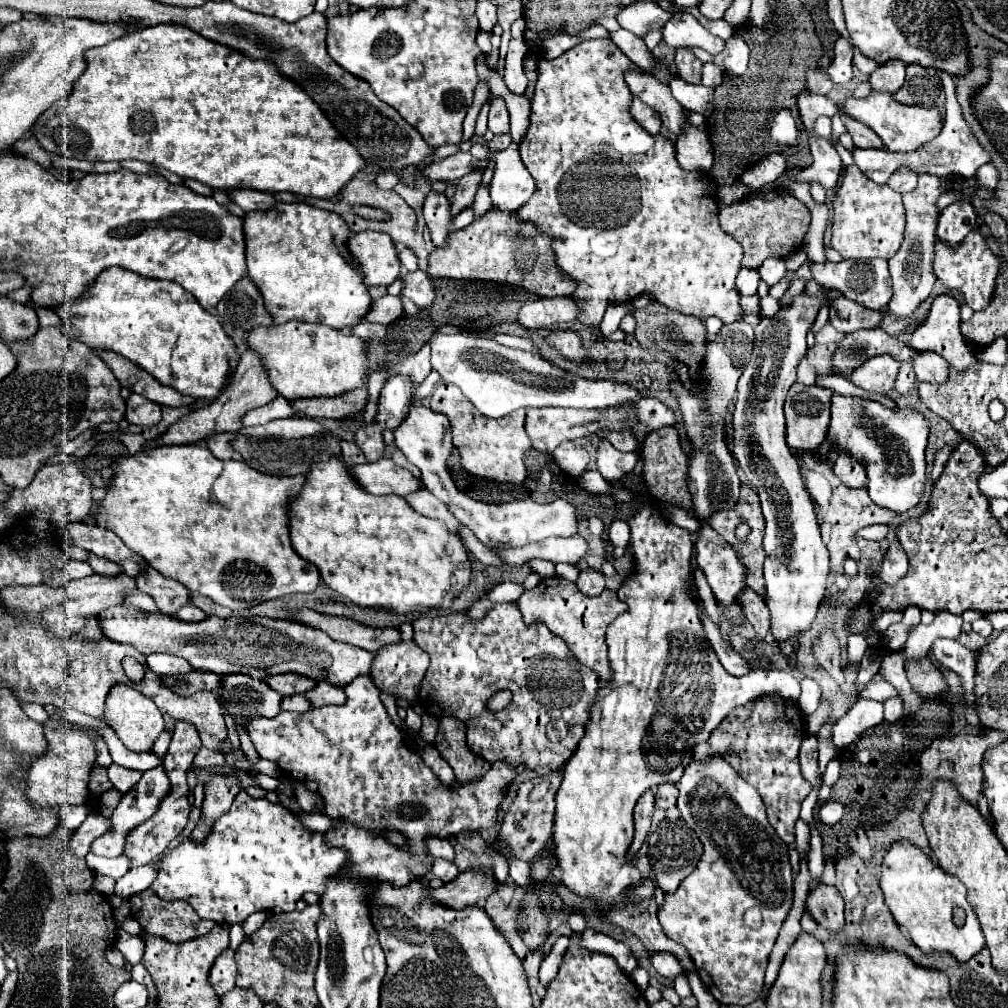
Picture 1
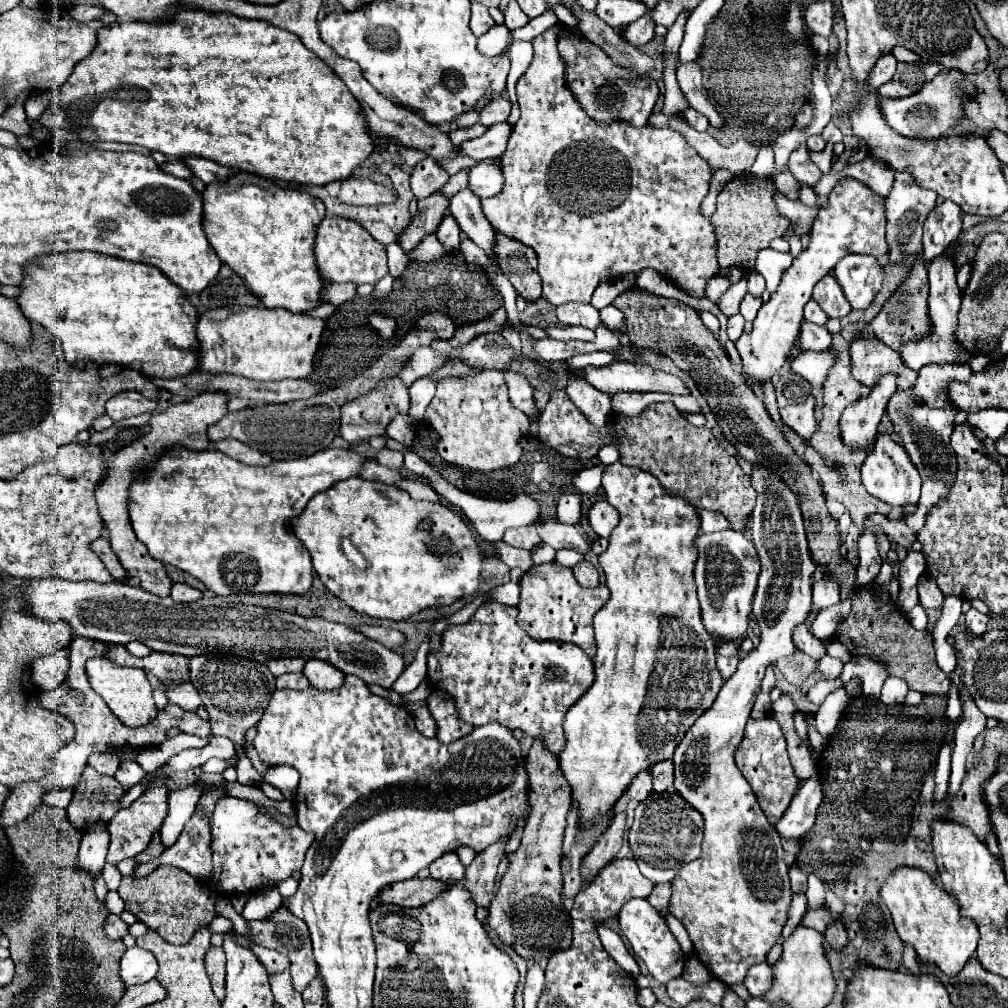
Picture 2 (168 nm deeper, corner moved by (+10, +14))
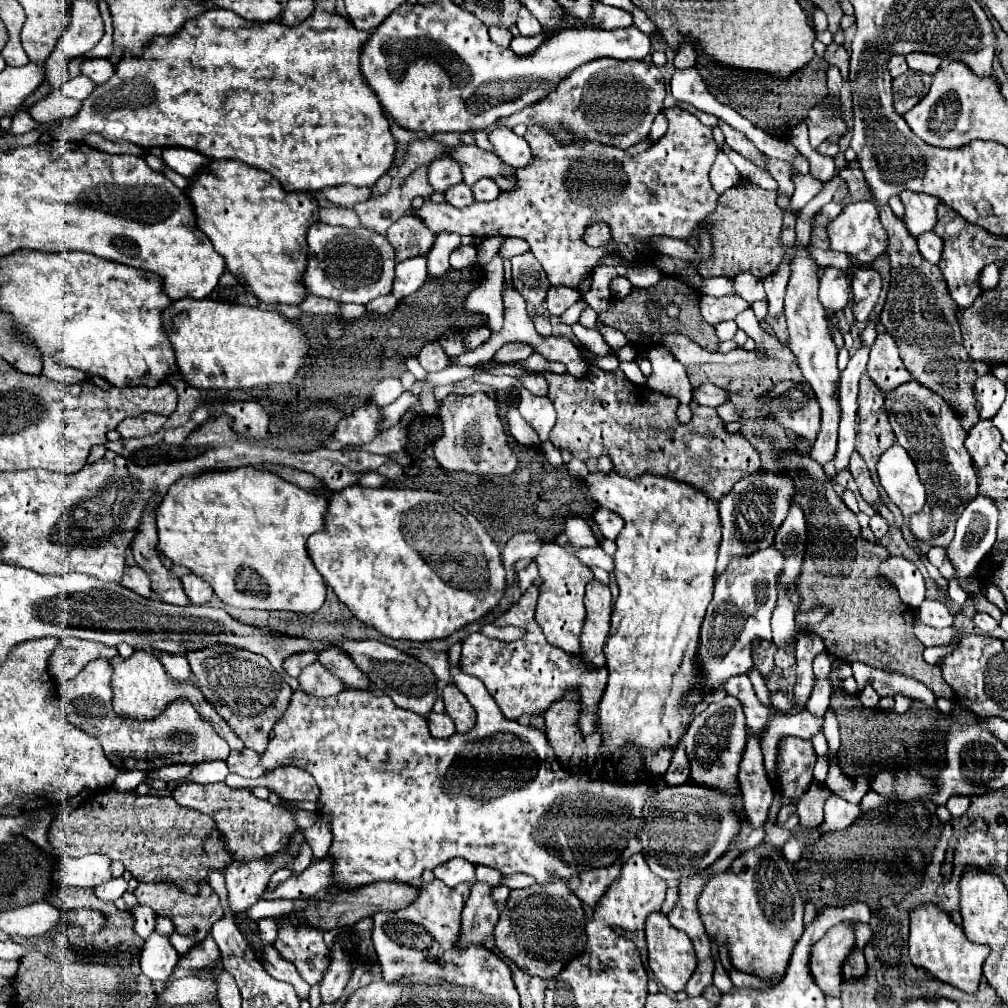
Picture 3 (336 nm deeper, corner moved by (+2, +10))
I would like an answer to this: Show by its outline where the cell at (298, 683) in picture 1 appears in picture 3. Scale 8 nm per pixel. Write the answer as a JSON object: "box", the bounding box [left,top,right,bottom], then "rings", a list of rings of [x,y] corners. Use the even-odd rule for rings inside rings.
{"box":[283,651,317,677],"rings":[[[307,651],[307,653],[297,653],[297,655],[291,655],[285,659],[283,663],[283,669],[287,671],[287,675],[291,677],[297,677],[307,665],[315,663],[317,661],[317,653],[315,651]]]}

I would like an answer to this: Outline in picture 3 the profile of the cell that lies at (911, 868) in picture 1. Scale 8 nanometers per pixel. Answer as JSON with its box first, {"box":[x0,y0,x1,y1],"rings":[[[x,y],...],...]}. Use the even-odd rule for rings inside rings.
{"box":[909,903,989,993],"rings":[[[927,903],[909,909],[909,959],[915,967],[929,971],[939,981],[955,985],[965,993],[975,993],[983,977],[983,961],[989,955],[989,945],[971,943],[961,925],[949,917],[939,905]]]}

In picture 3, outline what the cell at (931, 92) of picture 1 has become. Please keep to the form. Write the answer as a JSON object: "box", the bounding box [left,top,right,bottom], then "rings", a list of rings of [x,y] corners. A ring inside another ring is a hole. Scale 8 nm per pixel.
{"box":[893,71,931,115],"rings":[[[905,71],[901,77],[893,79],[893,101],[899,115],[917,105],[931,87],[931,75],[919,71]]]}

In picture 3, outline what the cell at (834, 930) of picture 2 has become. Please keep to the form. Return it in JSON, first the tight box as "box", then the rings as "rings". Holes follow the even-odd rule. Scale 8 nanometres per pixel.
{"box":[843,947,867,979],"rings":[[[855,947],[855,949],[849,953],[849,957],[845,959],[845,963],[843,963],[843,977],[845,977],[845,979],[861,977],[861,975],[865,975],[865,969],[867,969],[867,965],[865,965],[863,951]]]}

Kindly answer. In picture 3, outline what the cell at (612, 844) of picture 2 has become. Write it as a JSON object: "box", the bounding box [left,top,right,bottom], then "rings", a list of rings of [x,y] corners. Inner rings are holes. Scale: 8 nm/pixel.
{"box":[575,855,623,907],"rings":[[[619,855],[613,865],[603,867],[603,869],[589,869],[581,875],[581,885],[575,891],[575,895],[587,903],[589,907],[595,907],[595,903],[599,901],[599,897],[605,893],[605,889],[619,877],[621,871],[621,861],[623,857]]]}

